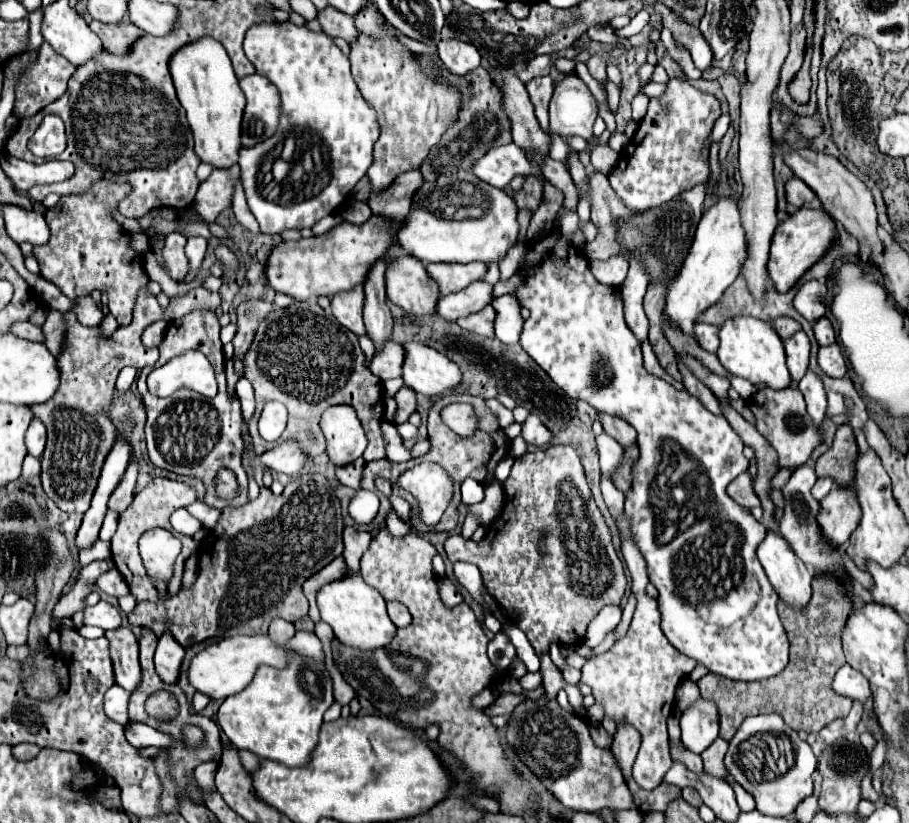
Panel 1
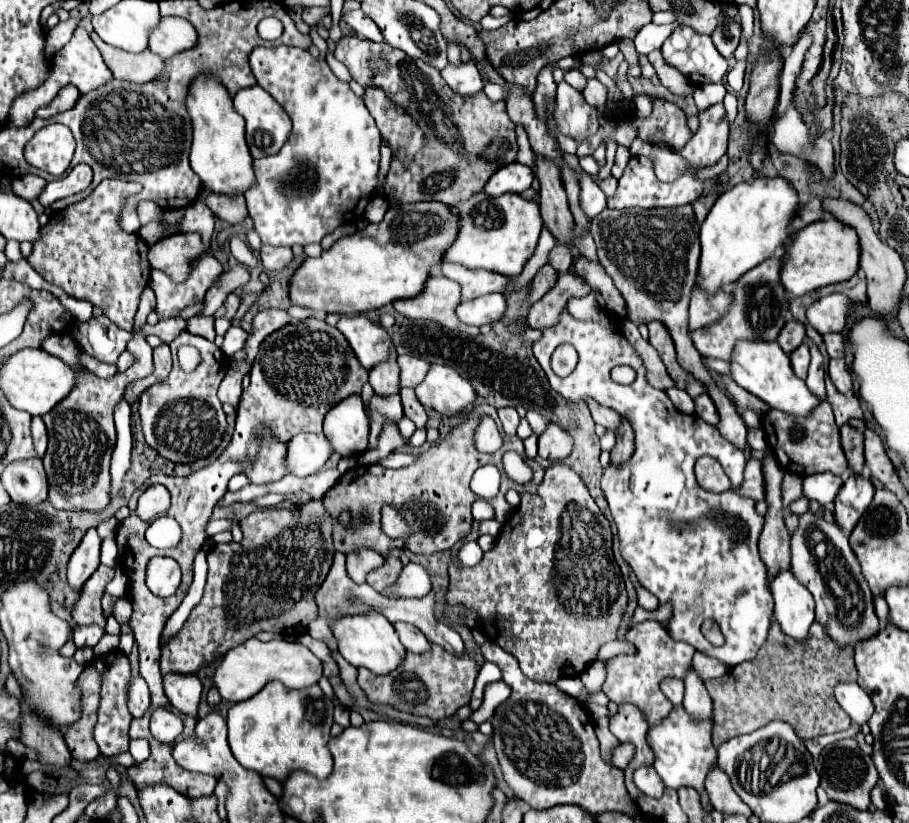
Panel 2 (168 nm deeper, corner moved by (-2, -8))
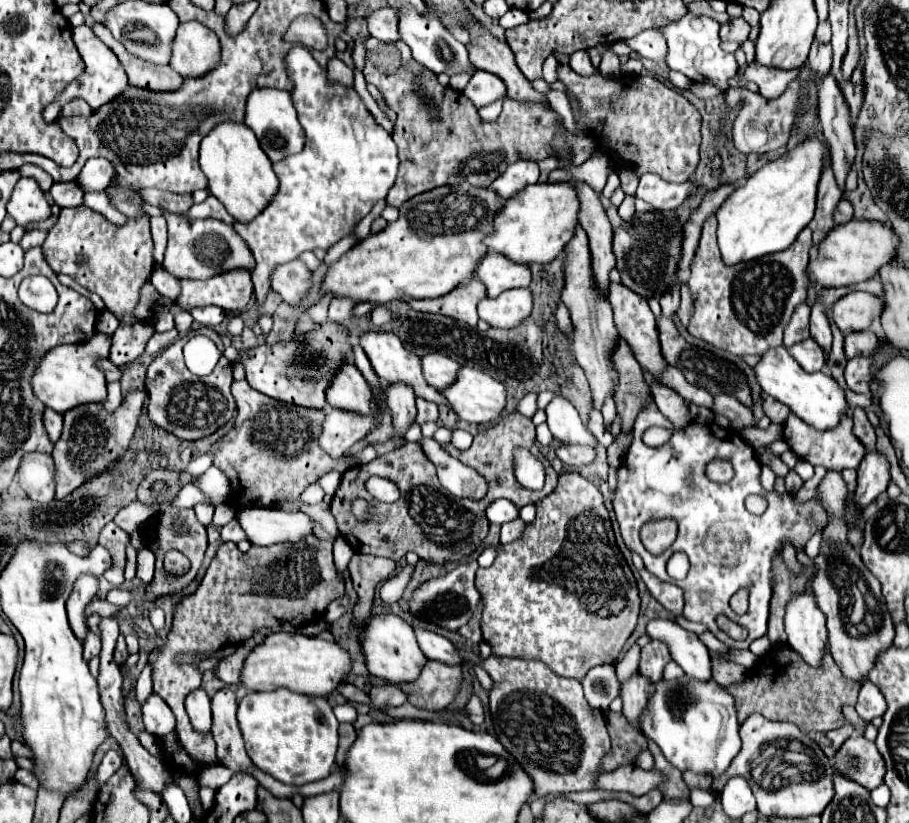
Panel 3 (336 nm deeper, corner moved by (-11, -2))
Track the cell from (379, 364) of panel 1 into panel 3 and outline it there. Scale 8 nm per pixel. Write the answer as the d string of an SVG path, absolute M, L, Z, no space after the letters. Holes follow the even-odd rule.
M429 353L421 357L421 367L423 367L423 377L427 379L427 383L431 383L431 387L443 389L455 381L459 363L455 363L447 355Z

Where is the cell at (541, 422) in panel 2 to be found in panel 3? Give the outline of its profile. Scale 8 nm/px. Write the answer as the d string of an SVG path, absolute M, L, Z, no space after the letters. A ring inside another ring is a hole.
M553 397L553 401L545 409L547 425L553 437L561 443L583 443L595 445L591 433L583 427L583 421L577 409L563 397Z

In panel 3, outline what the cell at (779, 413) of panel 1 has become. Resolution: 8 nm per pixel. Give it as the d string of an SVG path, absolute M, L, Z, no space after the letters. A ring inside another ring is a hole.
M789 413L787 421L783 423L783 439L799 459L811 465L823 465L831 471L843 471L843 469L855 469L865 457L865 447L859 443L859 439L853 435L851 429L853 421L849 415L843 415L839 427L833 427L831 431L815 431L815 427L811 427L809 423L805 425L803 419L799 419L795 413Z

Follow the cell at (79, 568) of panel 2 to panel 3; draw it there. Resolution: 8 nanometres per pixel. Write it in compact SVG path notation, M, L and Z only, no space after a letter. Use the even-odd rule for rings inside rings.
M93 573L81 575L75 581L73 593L67 599L67 615L69 615L69 625L73 629L73 633L79 639L85 639L87 635L87 623L85 623L85 607L91 603L91 599L97 595L99 591L99 579Z

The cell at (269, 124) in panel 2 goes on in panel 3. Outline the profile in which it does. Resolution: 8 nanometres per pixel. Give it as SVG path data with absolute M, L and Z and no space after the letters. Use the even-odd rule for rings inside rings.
M261 87L261 89L251 91L251 95L247 99L247 107L245 107L245 123L253 129L253 133L257 135L257 139L261 143L261 149L267 153L267 157L273 163L281 161L283 157L287 157L291 153L301 151L303 145L305 145L305 131L303 131L301 123L297 121L297 111L295 111L295 107L291 103L289 91L271 89L271 87ZM269 133L273 133L275 137L283 139L283 147L281 149L273 147L273 143L269 139Z

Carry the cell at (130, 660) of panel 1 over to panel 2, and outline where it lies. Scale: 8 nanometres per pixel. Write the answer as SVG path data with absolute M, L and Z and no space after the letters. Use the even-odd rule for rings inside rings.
M134 677L130 679L130 687L128 687L128 709L132 713L132 717L142 717L150 707L150 691L148 685L142 677Z

